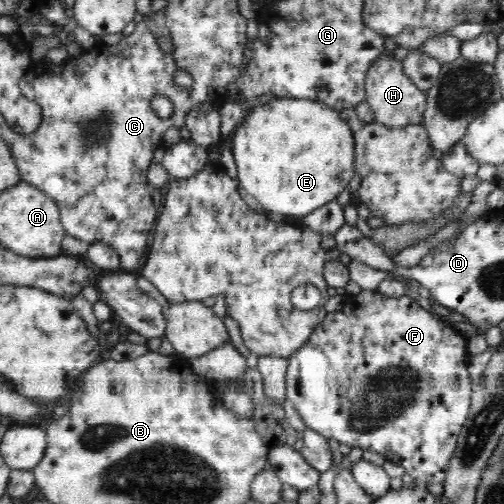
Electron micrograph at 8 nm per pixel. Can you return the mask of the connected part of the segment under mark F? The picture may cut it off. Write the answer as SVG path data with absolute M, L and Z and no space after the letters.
M364 291L360 294L370 294L368 300L360 300L358 312L354 310L352 314L346 310L327 312L325 320L317 326L309 342L300 348L294 355L288 358L287 367L287 399L294 405L294 409L302 417L305 425L316 432L322 433L326 438L334 438L339 443L346 444L350 448L361 448L362 450L371 450L377 452L386 458L386 461L402 466L415 481L425 483L433 482L438 484L443 482L446 471L449 468L450 460L456 450L459 432L466 422L471 407L471 394L473 386L468 372L468 358L470 357L466 349L466 338L458 333L454 327L446 324L441 319L436 319L433 313L420 307L414 299L407 295L396 298L390 298L380 291Z

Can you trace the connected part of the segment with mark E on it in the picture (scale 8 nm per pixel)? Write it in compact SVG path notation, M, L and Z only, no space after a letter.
M286 97L273 99L245 111L242 124L236 127L232 138L232 154L237 166L240 186L254 196L264 210L300 217L336 198L355 174L355 140L352 129L336 109L319 101Z

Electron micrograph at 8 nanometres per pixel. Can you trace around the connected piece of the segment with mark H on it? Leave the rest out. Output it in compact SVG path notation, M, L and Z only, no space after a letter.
M394 54L380 55L368 69L365 78L365 100L370 103L372 112L374 113L375 122L390 129L402 128L410 126L410 124L420 124L426 108L427 96L426 92L420 90L404 72L402 61L397 60Z

